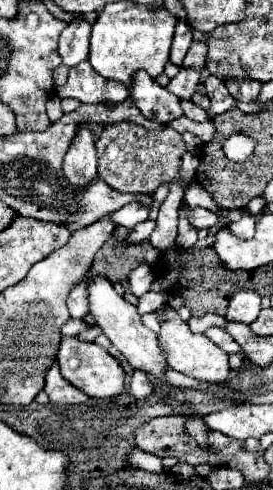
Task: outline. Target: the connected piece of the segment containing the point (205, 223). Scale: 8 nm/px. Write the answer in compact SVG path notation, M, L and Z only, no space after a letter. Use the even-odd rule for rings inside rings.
M186 202L180 204L180 210L186 212L188 216L188 222L194 226L194 228L210 228L216 224L218 216L210 210L204 210L204 208L190 208Z

